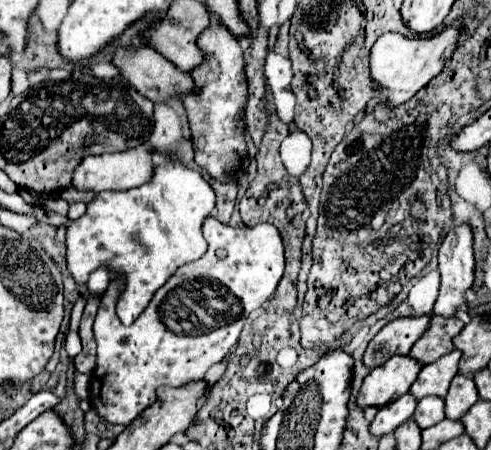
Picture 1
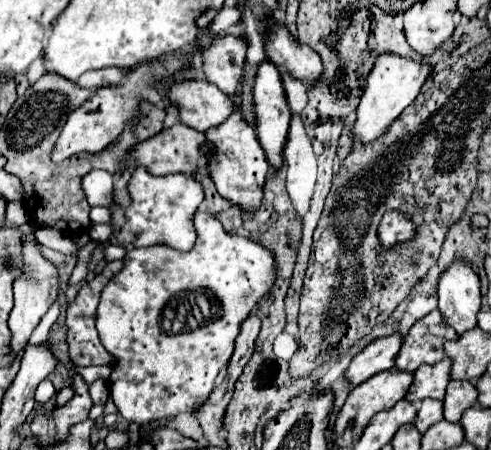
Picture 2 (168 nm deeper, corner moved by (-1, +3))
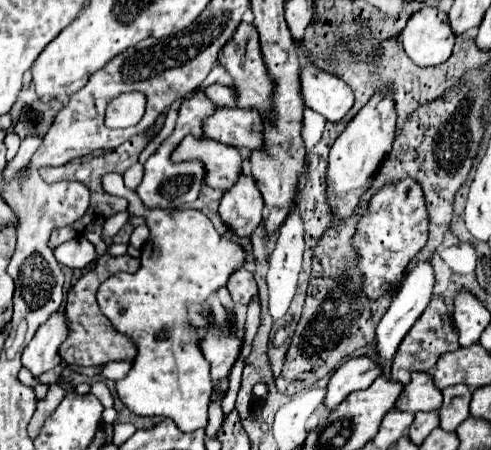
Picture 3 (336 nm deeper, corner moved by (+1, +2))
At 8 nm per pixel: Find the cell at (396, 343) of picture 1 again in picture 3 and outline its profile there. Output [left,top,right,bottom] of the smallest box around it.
[324,356,380,410]

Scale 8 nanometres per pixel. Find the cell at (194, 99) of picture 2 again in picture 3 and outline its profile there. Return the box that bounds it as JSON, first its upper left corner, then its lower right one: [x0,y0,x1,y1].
[204,106,264,152]

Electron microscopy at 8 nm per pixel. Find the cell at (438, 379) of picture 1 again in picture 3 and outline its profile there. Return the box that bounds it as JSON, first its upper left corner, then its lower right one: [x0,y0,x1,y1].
[394,372,442,412]

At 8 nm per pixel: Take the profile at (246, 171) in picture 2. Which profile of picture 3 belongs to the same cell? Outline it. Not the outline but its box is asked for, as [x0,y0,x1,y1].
[220,176,264,238]

